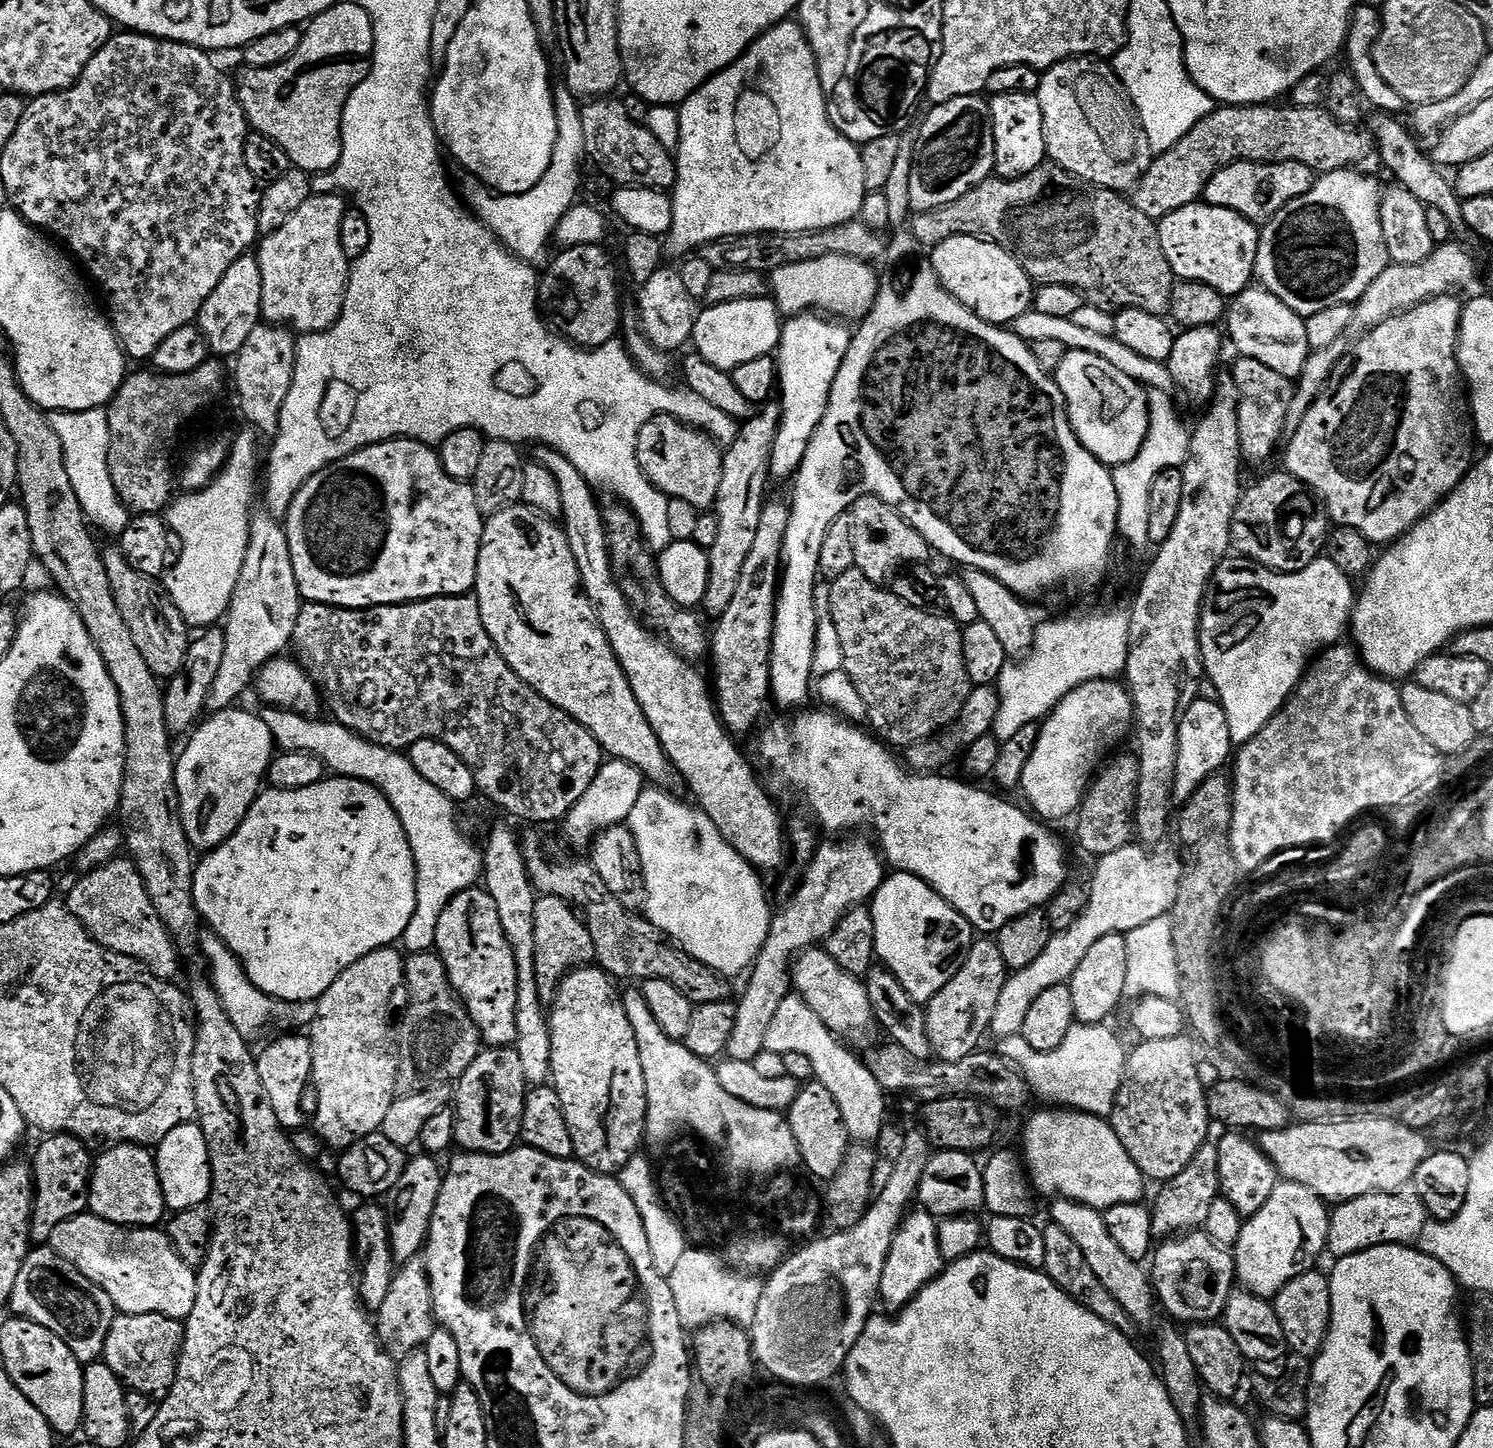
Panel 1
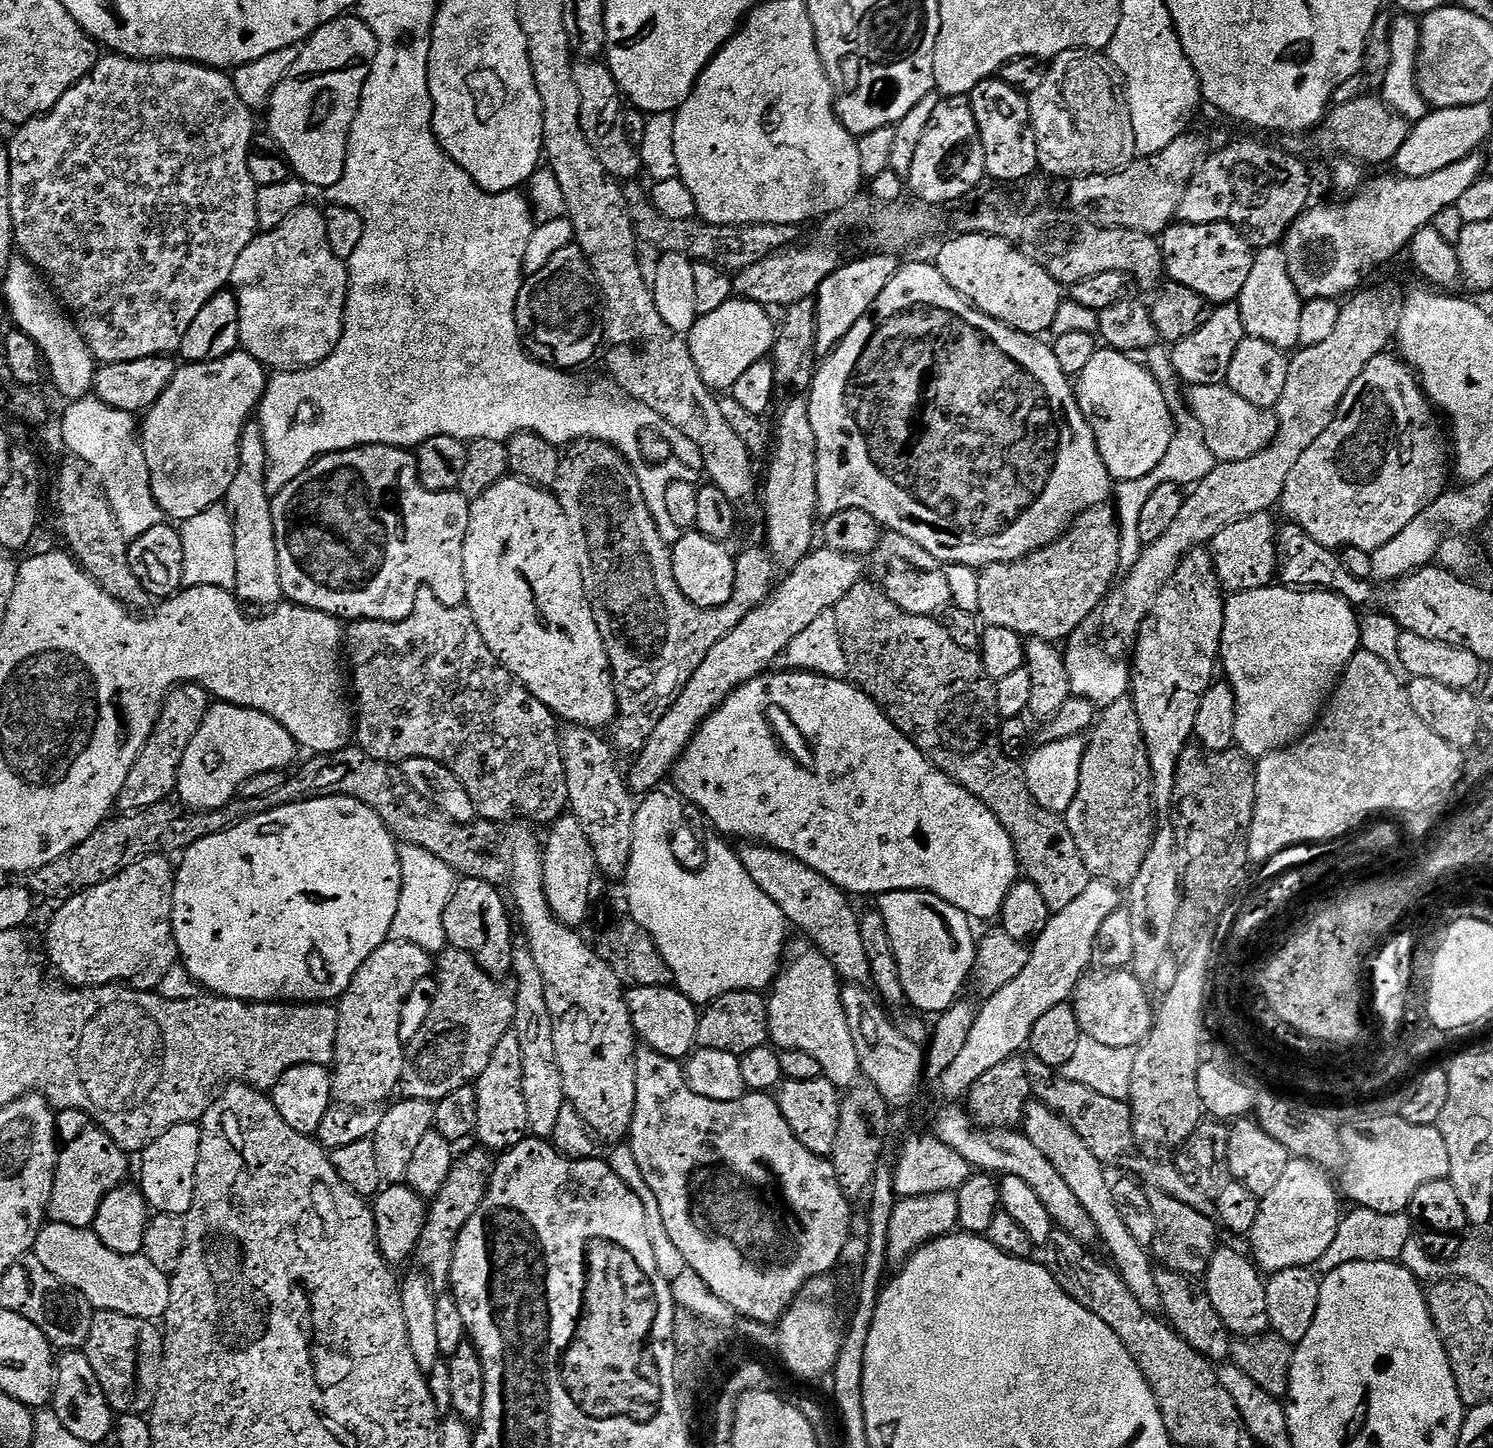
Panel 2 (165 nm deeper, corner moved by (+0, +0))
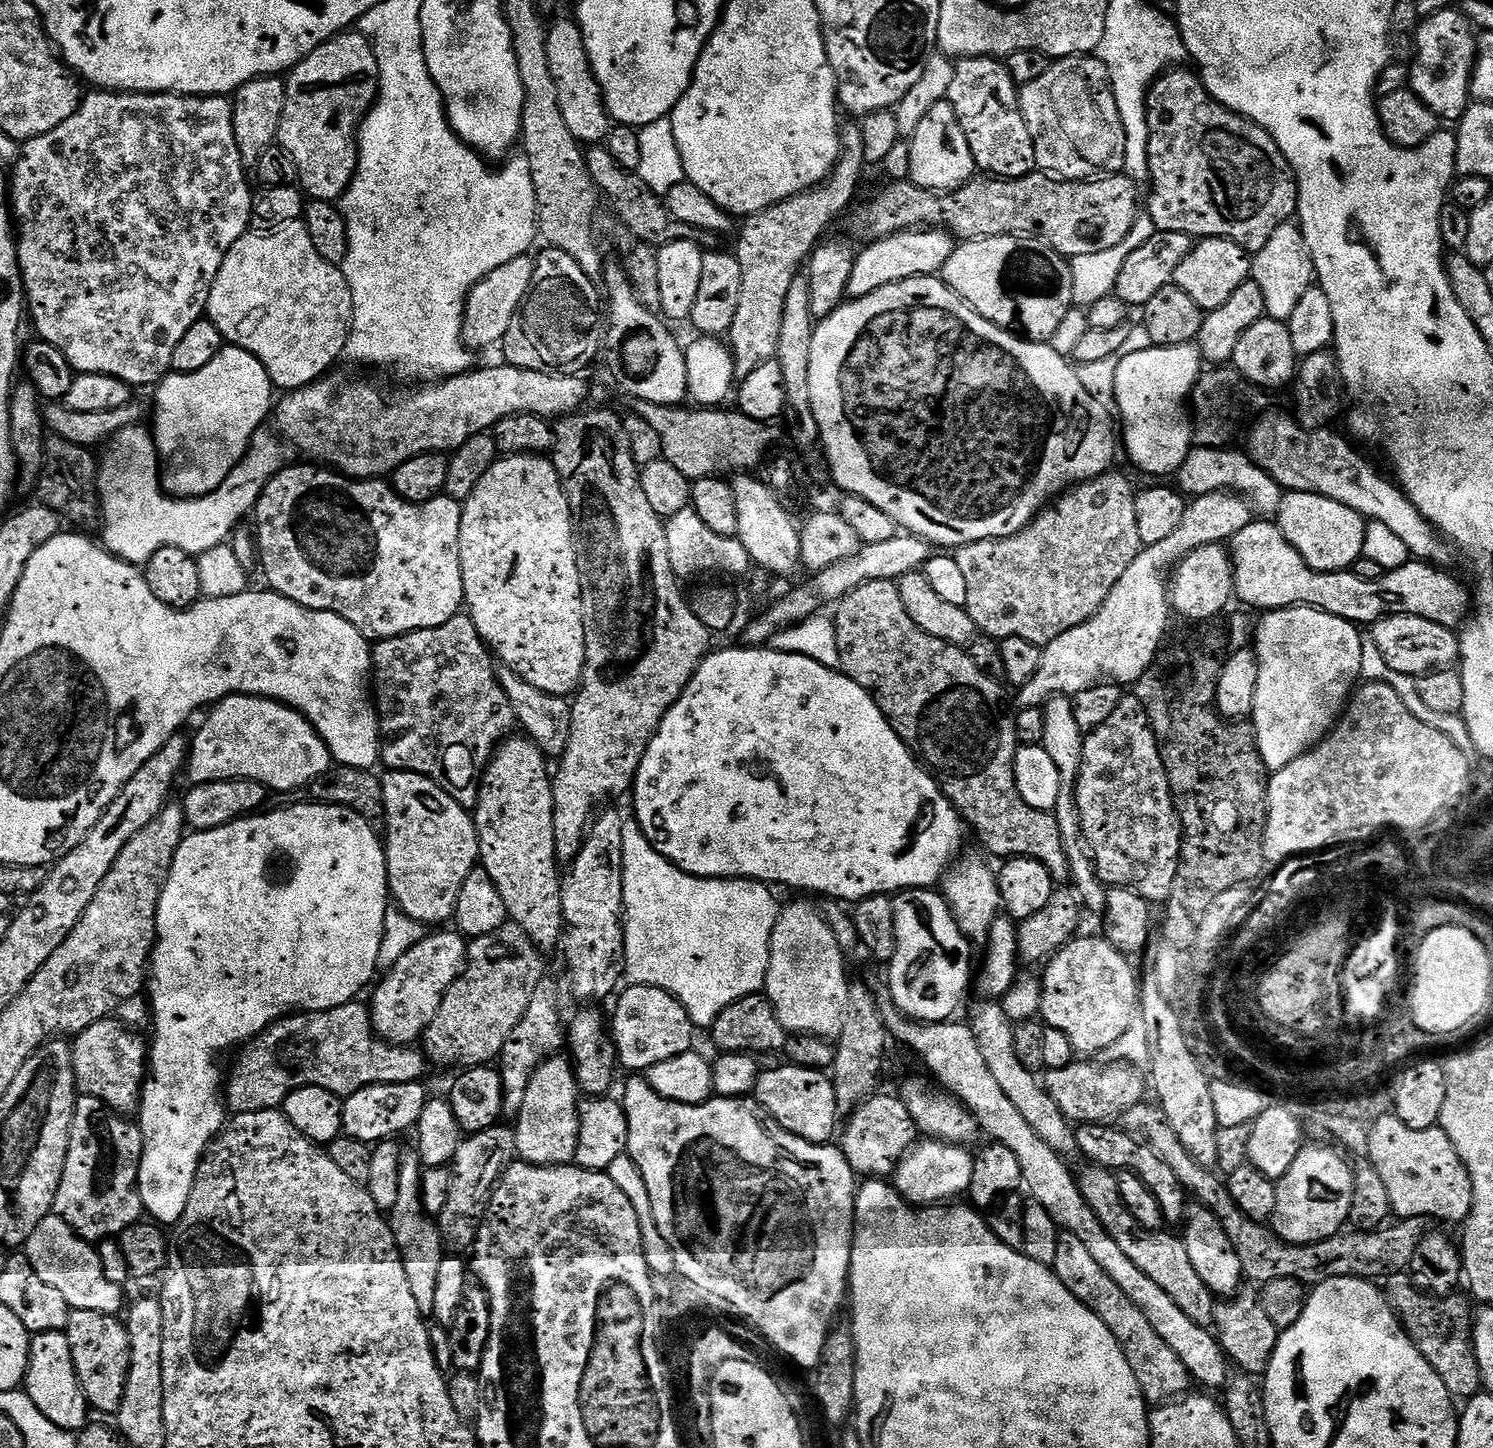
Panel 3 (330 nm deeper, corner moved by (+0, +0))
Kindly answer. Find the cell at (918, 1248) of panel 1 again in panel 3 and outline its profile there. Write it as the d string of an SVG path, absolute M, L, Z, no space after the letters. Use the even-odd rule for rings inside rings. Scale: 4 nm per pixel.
M924 1138L894 1168L894 1187L913 1206L935 1206L963 1197L974 1175L975 1155L963 1144L945 1144L942 1140Z

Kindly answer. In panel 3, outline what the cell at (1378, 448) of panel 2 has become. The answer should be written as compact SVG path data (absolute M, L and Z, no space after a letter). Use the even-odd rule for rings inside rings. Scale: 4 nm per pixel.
M1288 492L1280 503L1278 523L1282 534L1286 534L1286 542L1290 542L1290 546L1294 546L1294 550L1302 554L1309 566L1319 572L1342 572L1351 569L1352 563L1364 555L1366 521L1342 502L1334 502L1330 498L1309 492Z

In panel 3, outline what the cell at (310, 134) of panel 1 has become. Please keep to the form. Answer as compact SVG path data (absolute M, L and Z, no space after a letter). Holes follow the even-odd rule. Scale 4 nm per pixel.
M359 30L333 34L322 46L304 57L286 76L284 113L280 119L278 143L294 158L303 191L313 200L339 201L356 172L358 133L376 97L380 95L380 71L372 43Z

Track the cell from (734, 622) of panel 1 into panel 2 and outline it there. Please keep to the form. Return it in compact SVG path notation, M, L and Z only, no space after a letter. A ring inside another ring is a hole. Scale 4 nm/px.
M800 394L789 396L792 397L781 406L780 421L774 426L772 461L768 464L768 477L762 480L764 524L768 527L766 551L780 570L798 566L812 552L812 539L818 536L818 454L814 426L810 423L807 399Z

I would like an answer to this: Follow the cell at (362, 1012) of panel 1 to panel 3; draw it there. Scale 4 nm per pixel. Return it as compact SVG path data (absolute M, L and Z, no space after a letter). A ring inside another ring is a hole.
M436 930L433 934L425 935L424 939L418 941L414 947L410 950L406 950L406 954L402 954L402 958L398 958L398 962L394 965L393 968L389 972L383 973L382 979L384 981L381 982L380 985L377 983L375 985L376 993L373 994L372 1000L370 999L370 1011L372 1014L372 1025L374 1026L374 1030L376 1031L377 1036L384 1037L385 1040L390 1044L399 1044L401 1046L412 1046L417 1043L423 1037L424 1029L428 1027L430 1022L434 1022L434 1014L438 1014L438 1006L442 1006L442 998L446 998L446 990L450 990L450 986L456 979L460 977L461 972L464 971L467 962L468 962L468 945L469 941L465 939L463 935L459 931L451 930L452 932L440 932L444 930Z

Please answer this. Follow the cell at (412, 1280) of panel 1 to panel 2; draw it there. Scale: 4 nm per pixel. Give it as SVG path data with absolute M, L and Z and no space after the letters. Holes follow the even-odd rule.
M473 1147L473 1152L465 1156L457 1155L452 1161L450 1178L438 1190L438 1194L431 1197L428 1204L428 1217L426 1226L422 1226L422 1238L418 1238L415 1263L422 1269L433 1289L444 1290L449 1287L452 1278L452 1263L454 1262L454 1250L460 1237L460 1231L474 1218L474 1210L482 1202L482 1198L488 1189L488 1183L492 1177L494 1167L493 1153L479 1147Z

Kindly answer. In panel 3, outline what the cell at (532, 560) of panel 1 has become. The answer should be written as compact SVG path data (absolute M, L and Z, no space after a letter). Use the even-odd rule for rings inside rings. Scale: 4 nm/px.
M508 454L482 474L482 482L474 486L474 494L462 504L460 565L467 615L472 617L495 659L530 682L530 686L555 696L571 697L584 679L584 603L572 511L558 470L547 455Z

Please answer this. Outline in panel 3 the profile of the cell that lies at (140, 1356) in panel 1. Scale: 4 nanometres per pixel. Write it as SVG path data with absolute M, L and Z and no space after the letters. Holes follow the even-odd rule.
M73 1310L68 1319L68 1341L70 1354L74 1354L74 1370L78 1374L78 1382L86 1394L89 1405L100 1412L115 1414L126 1390L126 1378L130 1374L130 1334L127 1323L119 1315L98 1310Z

